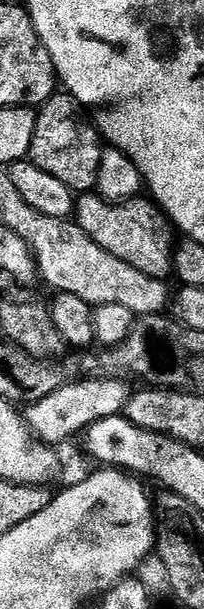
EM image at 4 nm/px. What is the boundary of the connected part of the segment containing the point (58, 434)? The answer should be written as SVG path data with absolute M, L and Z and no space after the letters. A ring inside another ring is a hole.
M86 377L82 383L68 381L56 389L56 393L48 393L39 403L31 403L25 408L26 426L34 433L36 439L43 443L59 445L73 435L81 436L86 428L96 421L104 421L104 417L123 414L126 403L132 394L129 382L113 377Z

